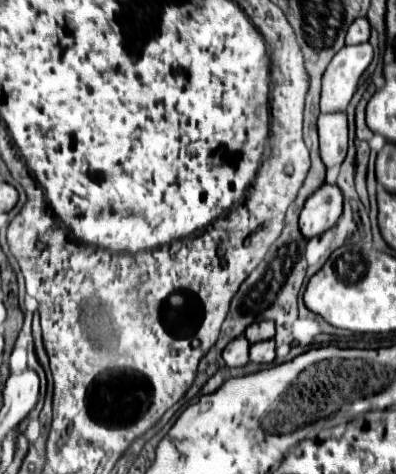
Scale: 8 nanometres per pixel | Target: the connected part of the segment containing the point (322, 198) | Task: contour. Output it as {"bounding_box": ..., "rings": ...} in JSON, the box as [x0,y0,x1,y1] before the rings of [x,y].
{"bounding_box":[300,183,342,239],"rings":[[[324,183],[318,187],[308,199],[300,213],[300,229],[302,233],[312,239],[316,235],[322,235],[328,227],[332,227],[340,213],[342,213],[342,191],[338,185]]]}

